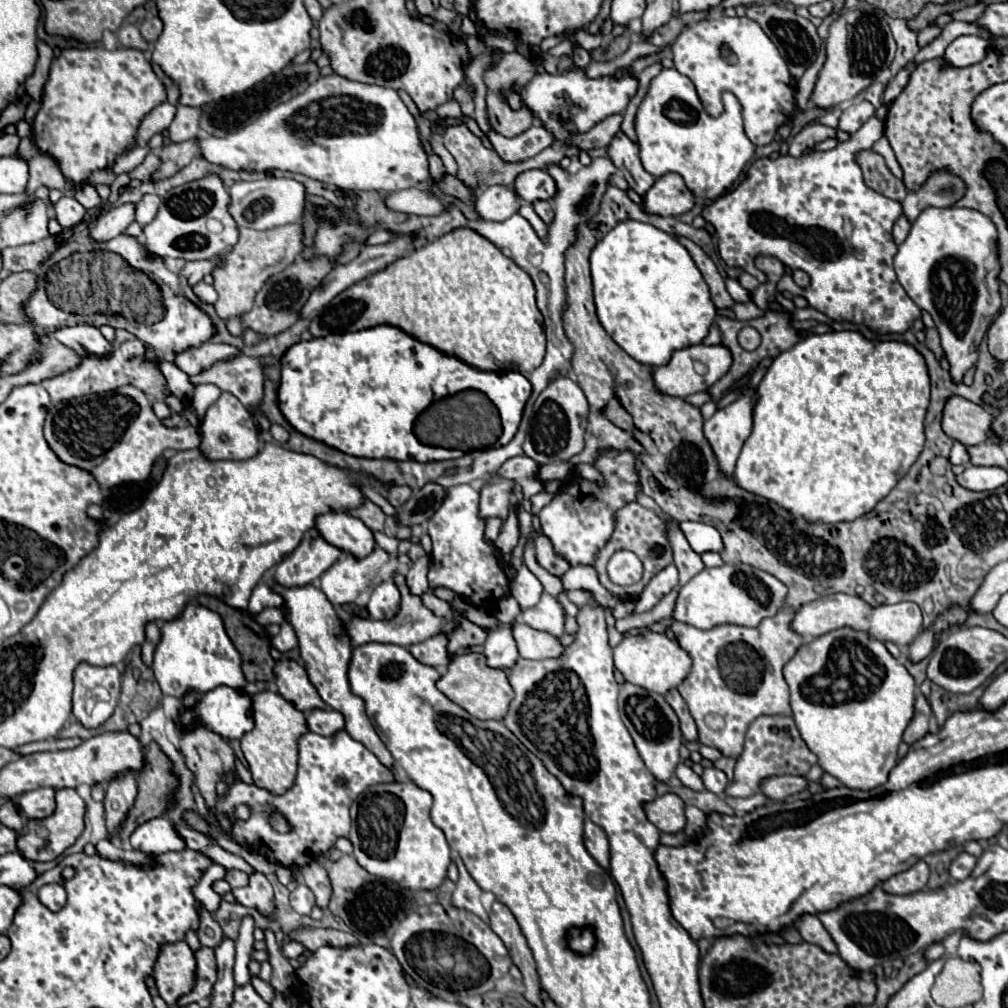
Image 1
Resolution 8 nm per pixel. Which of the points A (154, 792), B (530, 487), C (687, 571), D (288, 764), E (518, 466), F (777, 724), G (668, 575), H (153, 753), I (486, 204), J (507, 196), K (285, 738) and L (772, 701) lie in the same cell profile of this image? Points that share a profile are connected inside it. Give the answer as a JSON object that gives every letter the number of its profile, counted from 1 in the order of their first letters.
{"A":1,"B":2,"C":3,"D":4,"E":2,"F":5,"G":6,"H":1,"I":7,"J":7,"K":4,"L":8}

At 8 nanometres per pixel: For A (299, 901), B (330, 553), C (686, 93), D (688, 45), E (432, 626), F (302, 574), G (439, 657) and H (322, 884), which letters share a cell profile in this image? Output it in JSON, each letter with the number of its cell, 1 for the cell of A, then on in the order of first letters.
{"A":1,"B":2,"C":3,"D":4,"E":5,"F":2,"G":6,"H":7}

